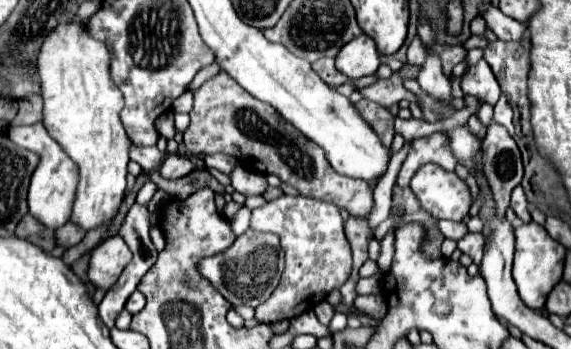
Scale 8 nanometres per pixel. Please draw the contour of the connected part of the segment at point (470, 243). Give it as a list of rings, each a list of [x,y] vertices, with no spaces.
[[[467,232],[467,234],[457,242],[457,248],[459,248],[463,254],[469,254],[469,256],[473,258],[473,262],[479,266],[481,254],[483,254],[483,234],[471,234],[471,232]]]

